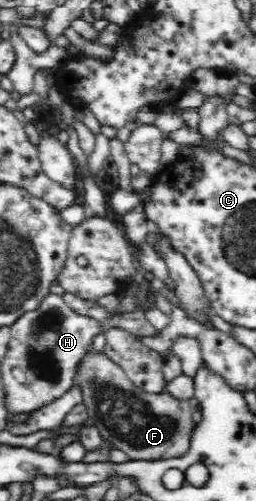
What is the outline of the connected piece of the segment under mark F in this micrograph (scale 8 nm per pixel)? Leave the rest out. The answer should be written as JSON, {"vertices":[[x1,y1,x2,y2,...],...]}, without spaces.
{"vertices":[[95,350,86,354,78,367,75,385,82,386,84,390,83,403,101,438,126,453,130,460,182,457,190,449,190,436,197,424,192,419,194,410,188,401,177,400,165,391,154,395,135,387,106,354]]}

